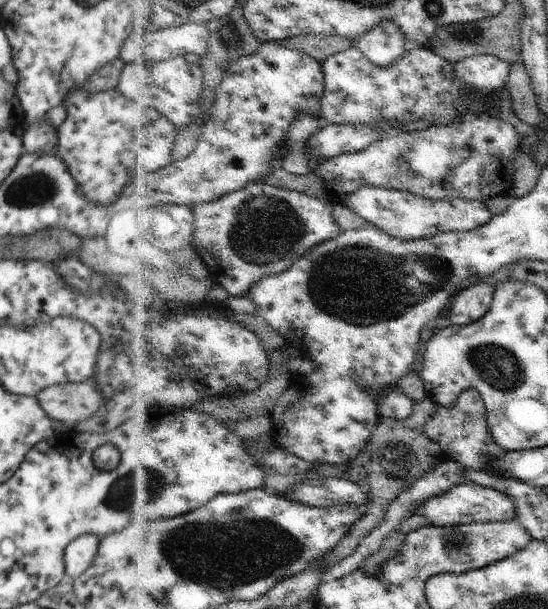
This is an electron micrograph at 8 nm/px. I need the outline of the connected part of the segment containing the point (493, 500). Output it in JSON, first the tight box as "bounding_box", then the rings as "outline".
{"bounding_box":[416,481,520,527],"outline":[[[473,481],[456,486],[442,497],[427,501],[416,513],[424,515],[431,526],[451,527],[469,523],[492,523],[493,521],[515,521],[520,516],[518,502],[505,491],[478,485]]]}

